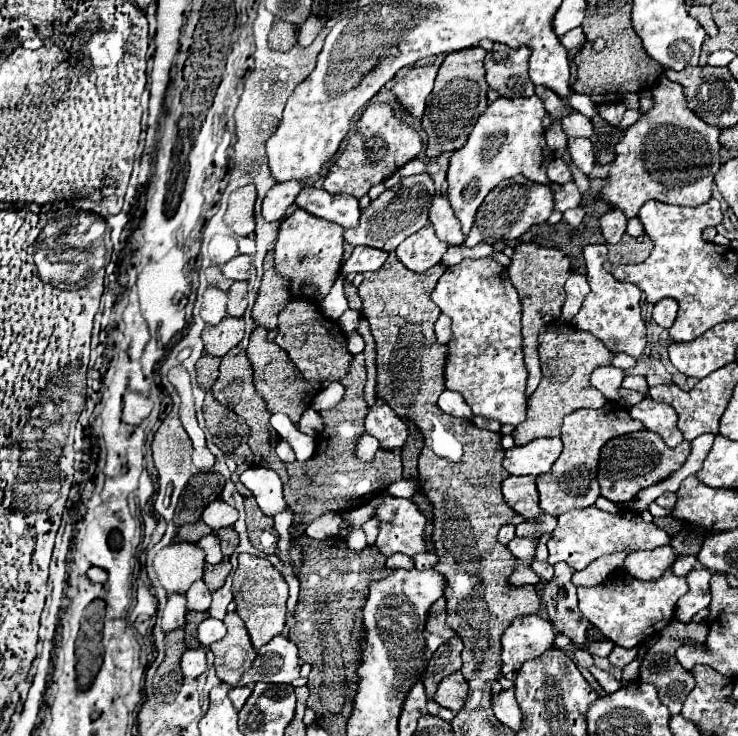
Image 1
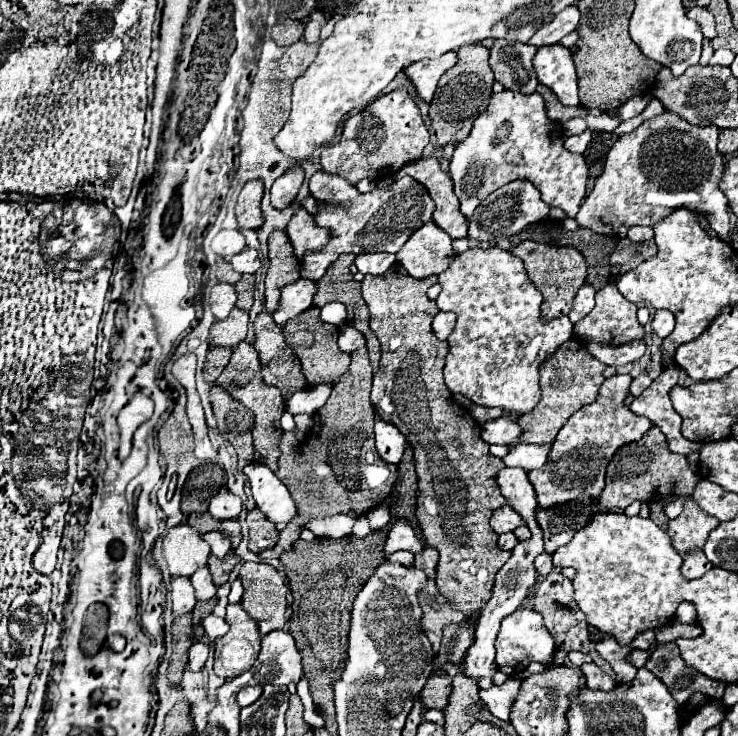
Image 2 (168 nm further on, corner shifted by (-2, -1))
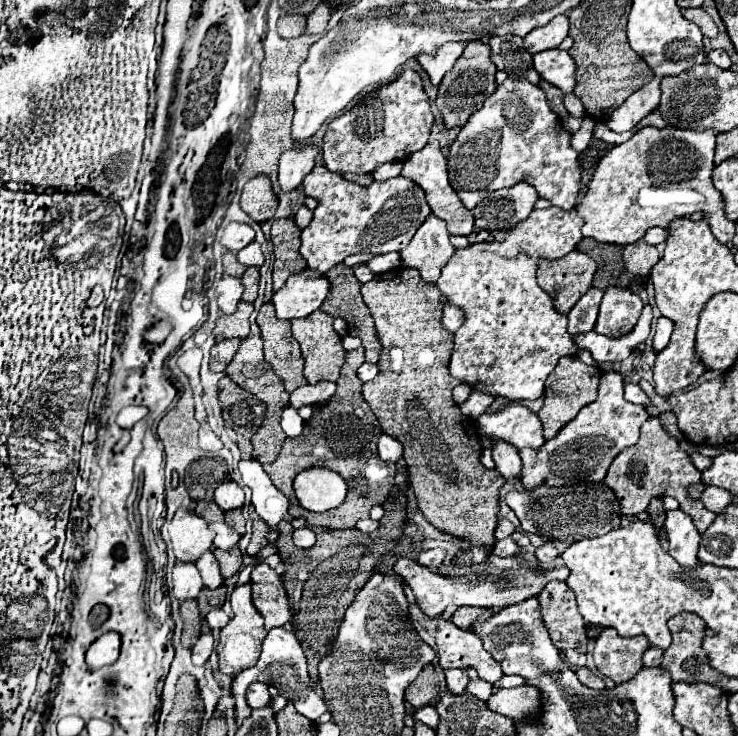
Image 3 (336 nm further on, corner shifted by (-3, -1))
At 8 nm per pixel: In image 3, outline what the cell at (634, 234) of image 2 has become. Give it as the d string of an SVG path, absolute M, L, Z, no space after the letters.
M650 228L650 230L646 232L646 236L644 236L644 240L646 240L648 244L652 244L652 246L658 246L658 244L666 242L666 238L668 238L668 232L662 230L662 228Z

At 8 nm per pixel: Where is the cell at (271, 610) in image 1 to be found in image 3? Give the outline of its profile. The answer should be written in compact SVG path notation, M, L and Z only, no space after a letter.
M258 562L252 570L252 598L266 620L266 630L284 626L292 618L282 578L266 562Z

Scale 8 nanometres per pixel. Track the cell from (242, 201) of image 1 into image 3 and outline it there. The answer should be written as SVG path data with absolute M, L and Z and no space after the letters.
M256 176L246 182L240 198L242 210L256 222L266 222L274 216L278 208L278 198L272 190L272 182L268 176Z

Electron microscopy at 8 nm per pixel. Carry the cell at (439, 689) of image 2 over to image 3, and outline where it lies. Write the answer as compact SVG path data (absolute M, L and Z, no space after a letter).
M430 664L430 666L424 666L416 682L406 688L406 702L410 702L414 708L422 708L430 704L430 700L436 698L436 694L438 694L438 674Z

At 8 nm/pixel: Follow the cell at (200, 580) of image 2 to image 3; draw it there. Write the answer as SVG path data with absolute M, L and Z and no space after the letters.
M206 550L206 554L202 554L202 558L198 558L196 566L198 566L200 574L202 574L202 580L204 580L204 586L206 586L206 588L214 590L214 588L218 588L218 586L224 582L222 574L220 574L218 560L214 558L212 550Z

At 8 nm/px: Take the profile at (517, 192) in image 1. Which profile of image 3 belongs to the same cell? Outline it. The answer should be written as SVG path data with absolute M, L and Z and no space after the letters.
M526 182L496 190L490 200L478 202L474 208L476 228L484 230L510 230L514 224L526 220L534 210L538 194Z

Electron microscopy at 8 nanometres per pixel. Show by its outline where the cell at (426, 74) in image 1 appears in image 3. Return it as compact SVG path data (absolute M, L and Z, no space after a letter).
M448 42L446 46L440 46L436 54L420 54L418 62L428 72L432 84L440 84L444 74L454 66L454 62L460 58L466 42Z

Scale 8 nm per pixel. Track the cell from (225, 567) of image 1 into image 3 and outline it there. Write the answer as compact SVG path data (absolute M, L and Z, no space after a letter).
M232 546L230 550L214 550L216 560L220 562L220 572L224 578L230 578L234 574L238 574L240 566L242 566L242 554L238 550L238 546Z

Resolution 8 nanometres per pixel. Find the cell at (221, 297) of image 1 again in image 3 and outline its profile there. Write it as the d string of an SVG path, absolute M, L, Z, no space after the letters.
M222 276L222 280L218 282L218 288L216 288L216 296L218 296L218 306L224 314L232 314L242 298L242 292L244 292L244 286L240 282L240 278L234 278L234 276Z

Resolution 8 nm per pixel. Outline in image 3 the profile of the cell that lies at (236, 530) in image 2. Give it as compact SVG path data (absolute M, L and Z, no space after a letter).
M240 508L226 512L226 514L224 514L224 520L226 520L234 530L238 530L240 534L244 534L244 516L242 516L242 510L240 510Z

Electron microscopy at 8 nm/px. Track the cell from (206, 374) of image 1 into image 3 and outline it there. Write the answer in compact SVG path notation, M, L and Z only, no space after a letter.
M232 338L232 340L218 340L212 346L212 356L210 356L210 370L212 372L224 372L224 368L232 362L238 346L240 346L240 338Z

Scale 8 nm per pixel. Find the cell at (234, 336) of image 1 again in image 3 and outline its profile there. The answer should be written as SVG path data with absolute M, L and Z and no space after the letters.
M240 302L238 310L230 316L220 316L214 328L214 336L220 338L246 338L250 332L250 314L252 314L254 306L250 302Z

